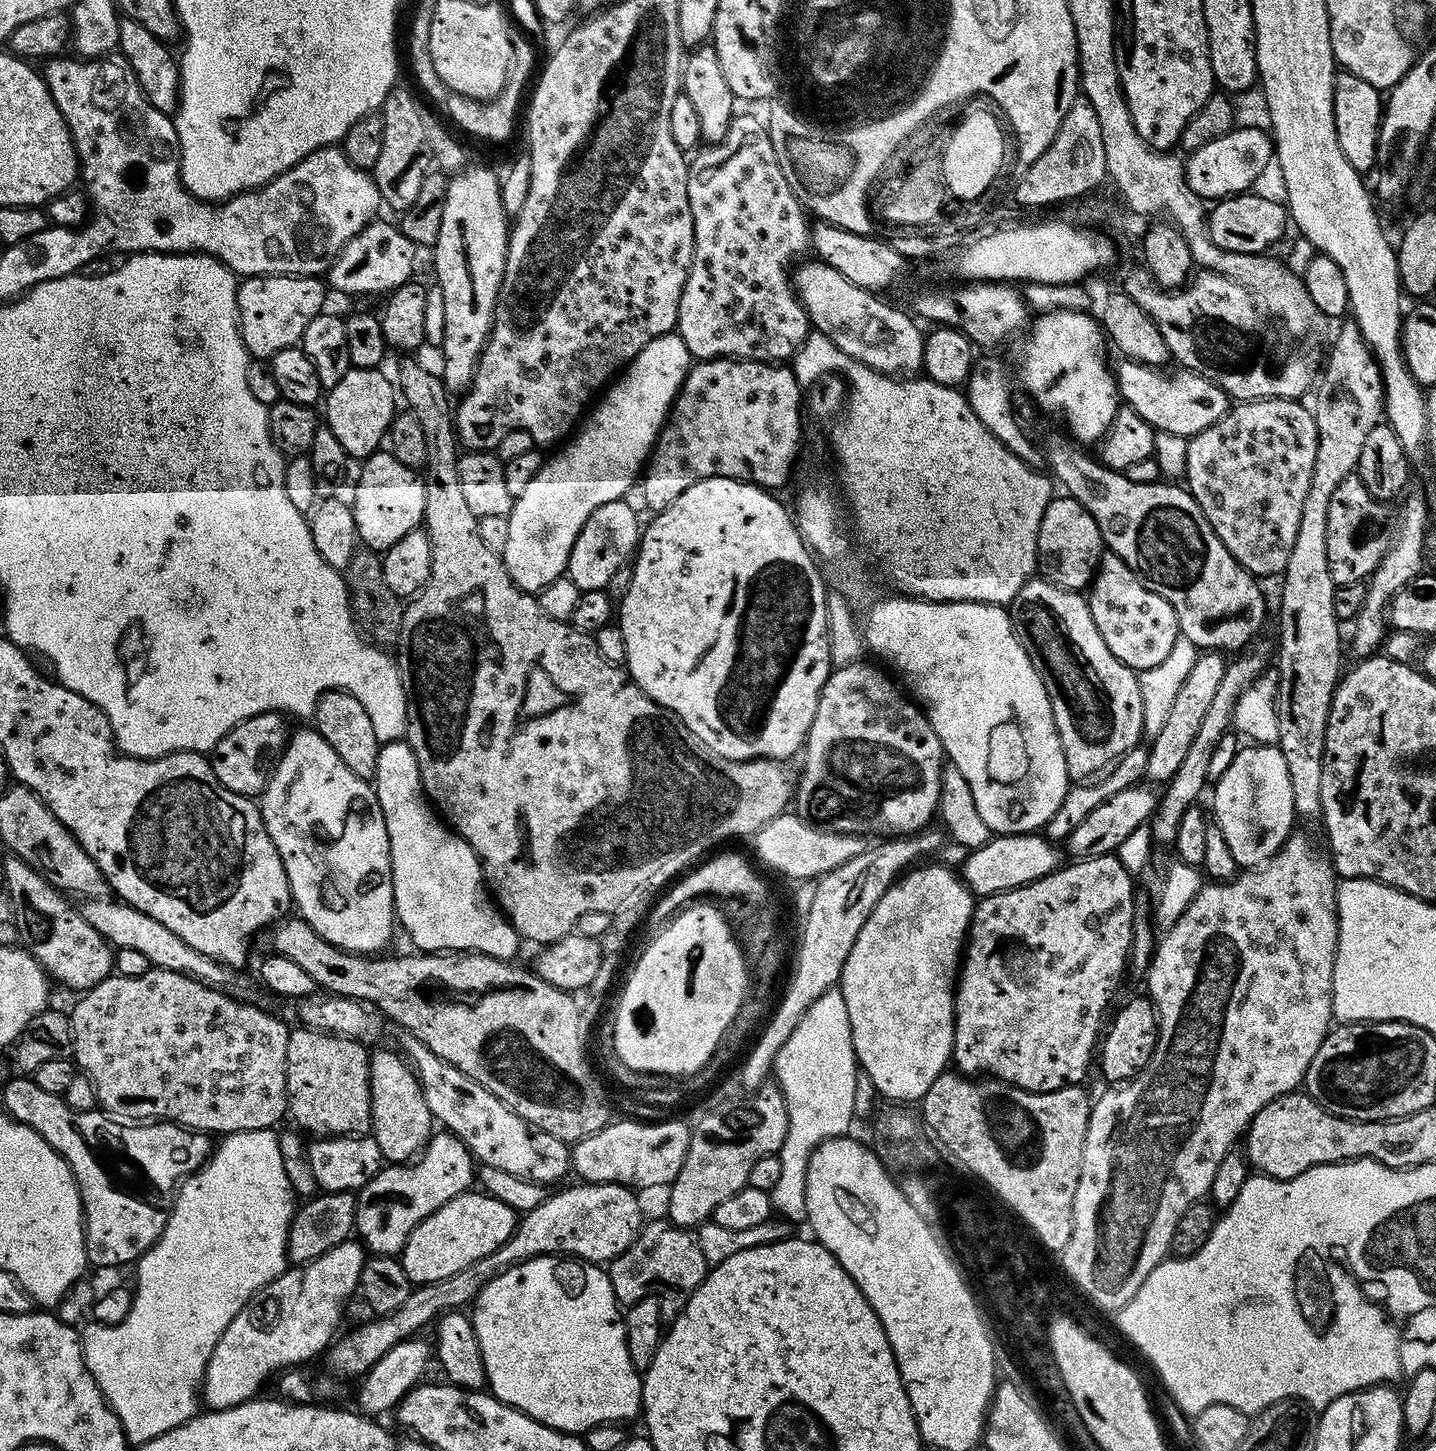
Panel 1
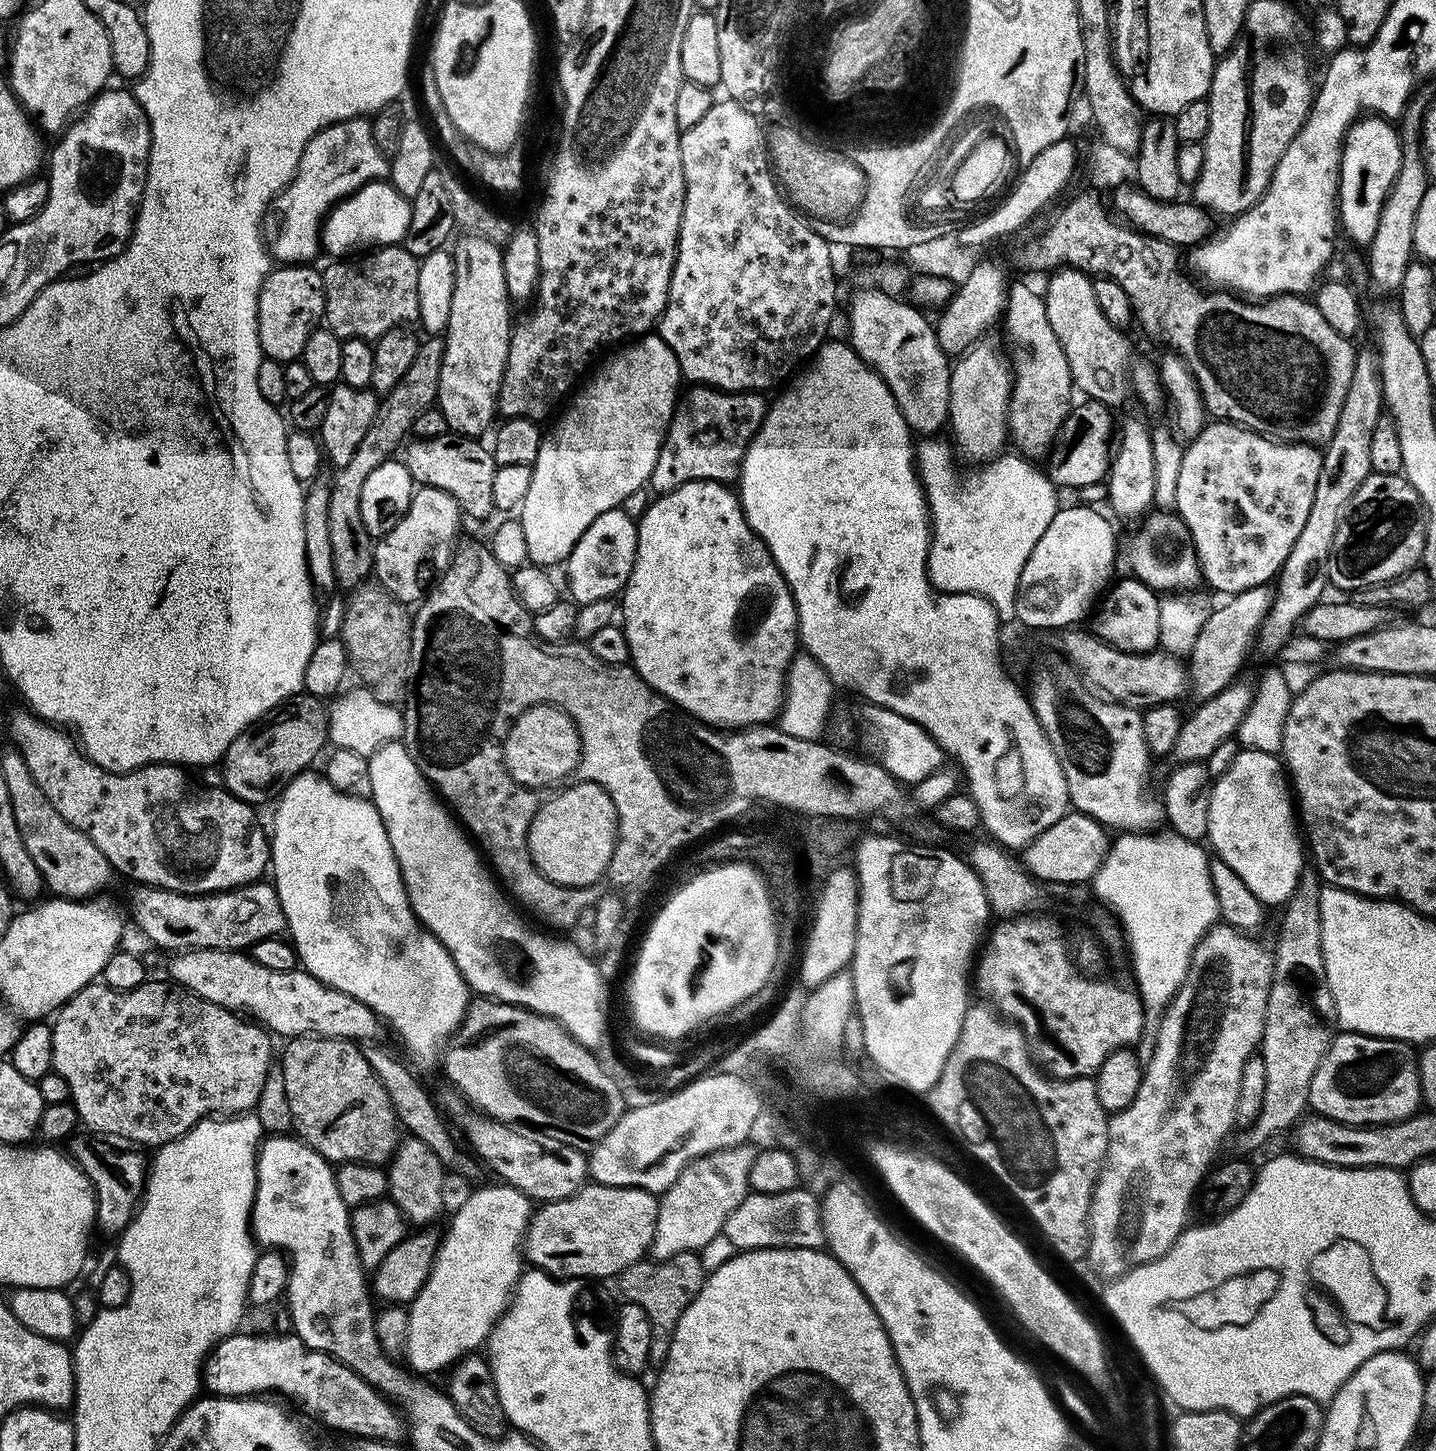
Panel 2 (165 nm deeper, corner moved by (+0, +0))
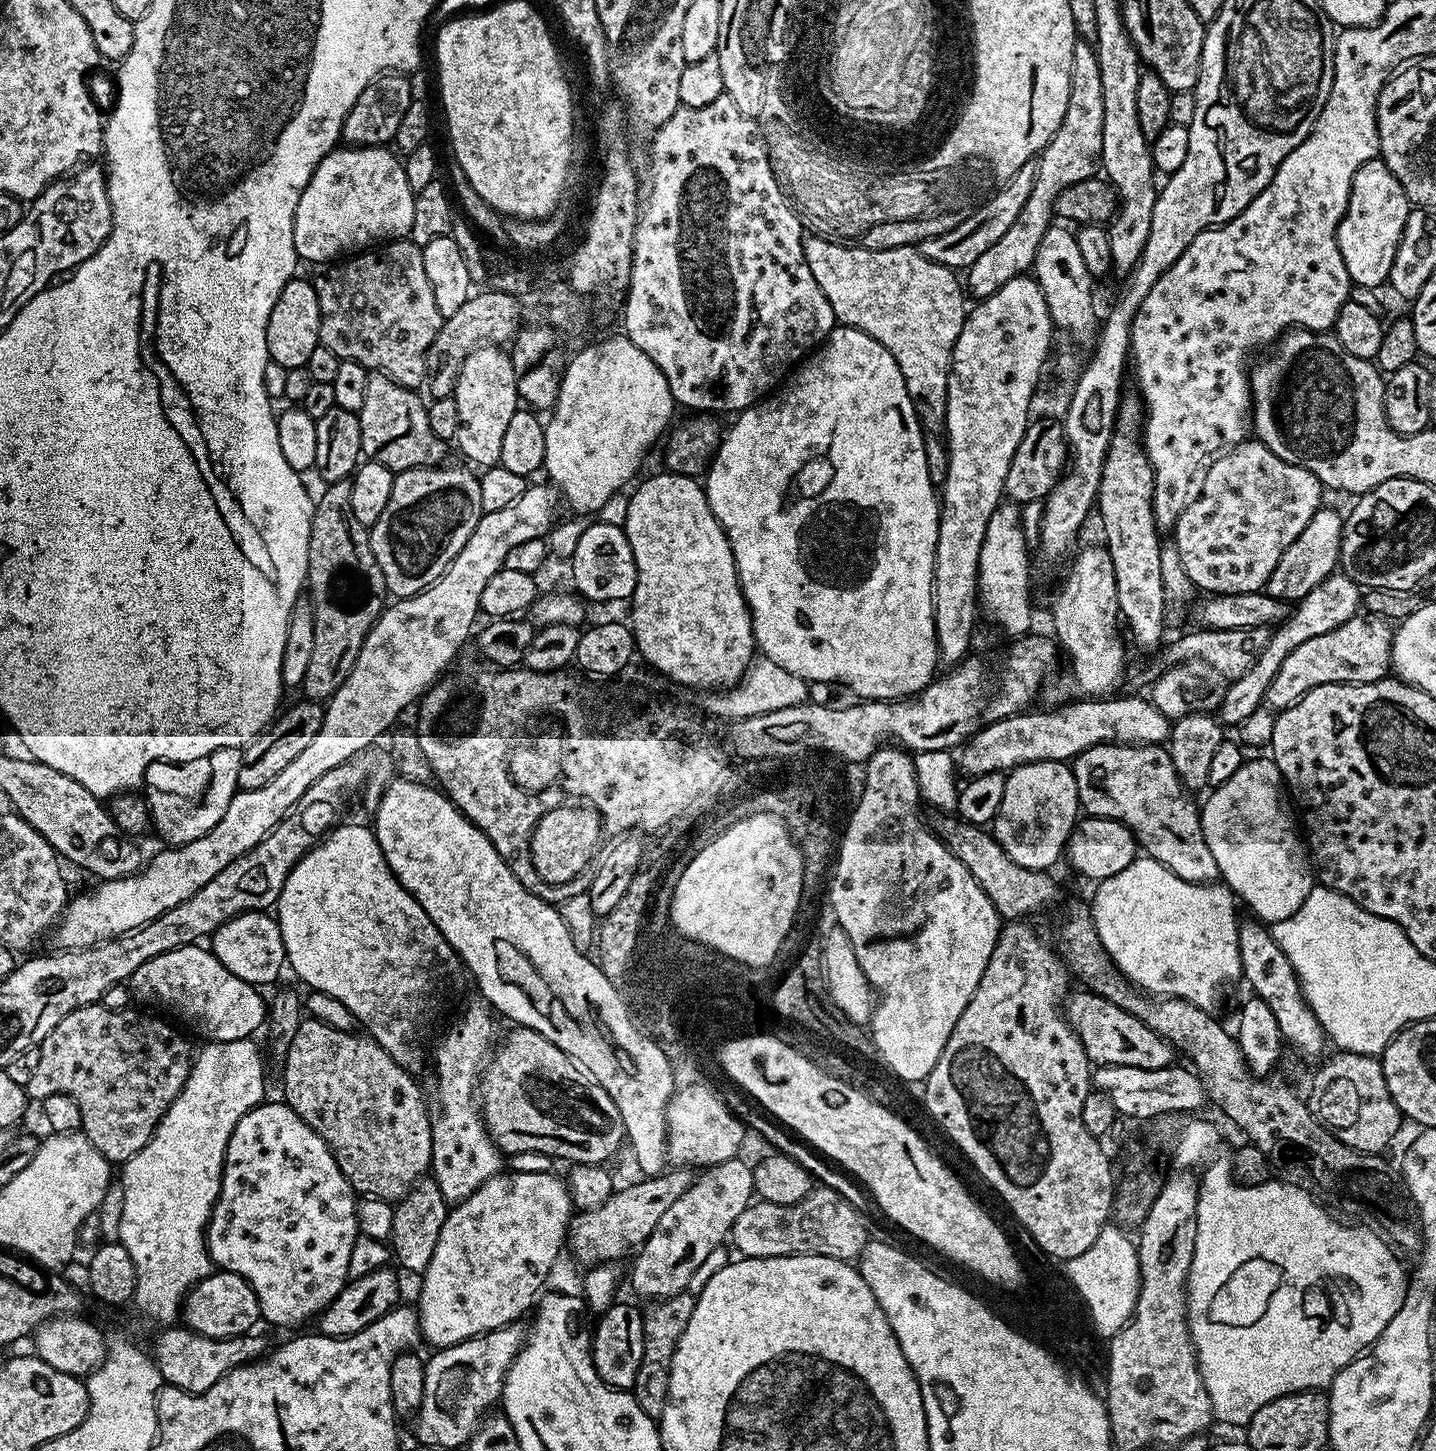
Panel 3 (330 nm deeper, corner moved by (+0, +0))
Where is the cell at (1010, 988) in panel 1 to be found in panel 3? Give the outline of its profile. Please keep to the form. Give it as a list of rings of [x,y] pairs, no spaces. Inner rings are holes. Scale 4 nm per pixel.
[[[1073,991],[1067,997],[1066,1019],[1084,1043],[1088,1059],[1093,1065],[1138,1066],[1146,1070],[1158,1070],[1173,1063],[1172,1045],[1158,1034],[1154,1034],[1154,1030],[1147,1028],[1141,1020],[1123,1012],[1121,1008],[1114,1006],[1114,1002],[1096,995],[1095,992],[1079,991]]]

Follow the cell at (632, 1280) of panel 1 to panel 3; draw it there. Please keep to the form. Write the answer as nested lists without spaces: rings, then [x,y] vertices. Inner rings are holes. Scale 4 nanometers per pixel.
[[[685,1290],[664,1300],[653,1300],[647,1305],[648,1308],[643,1309],[642,1362],[638,1366],[638,1378],[634,1378],[630,1391],[638,1406],[642,1406],[642,1410],[653,1418],[659,1418],[664,1412],[670,1390],[670,1366],[674,1362],[674,1350],[678,1350],[678,1338],[682,1338],[682,1330],[686,1330],[686,1322],[690,1322],[695,1305],[696,1296]]]

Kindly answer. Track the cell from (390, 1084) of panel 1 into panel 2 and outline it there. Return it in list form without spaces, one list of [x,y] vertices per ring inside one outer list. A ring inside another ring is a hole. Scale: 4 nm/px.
[[[405,1135],[396,1147],[396,1154],[386,1165],[388,1173],[388,1196],[398,1206],[409,1225],[432,1226],[444,1212],[444,1163],[418,1138]]]

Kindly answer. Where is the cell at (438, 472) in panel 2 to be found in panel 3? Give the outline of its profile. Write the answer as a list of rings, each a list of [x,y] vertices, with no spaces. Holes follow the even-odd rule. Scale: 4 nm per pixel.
[[[369,375],[366,382],[366,398],[360,411],[360,451],[367,459],[377,460],[393,473],[408,468],[436,466],[445,459],[445,441],[430,430],[428,404],[420,401],[419,391],[395,384],[389,376]]]

